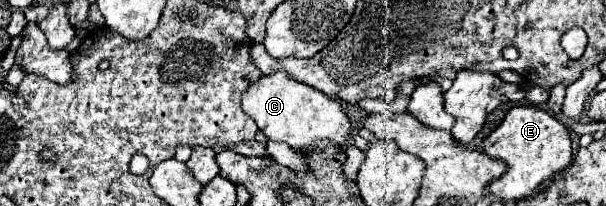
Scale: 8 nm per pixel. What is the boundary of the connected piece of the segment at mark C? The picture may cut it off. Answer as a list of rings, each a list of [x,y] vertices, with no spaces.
[[[285,71],[261,75],[243,93],[241,105],[243,111],[255,119],[257,127],[267,135],[267,139],[285,141],[295,151],[311,151],[311,143],[317,143],[319,139],[347,143],[351,135],[351,123],[335,99],[327,97],[319,89],[313,89],[311,85],[293,81]]]

